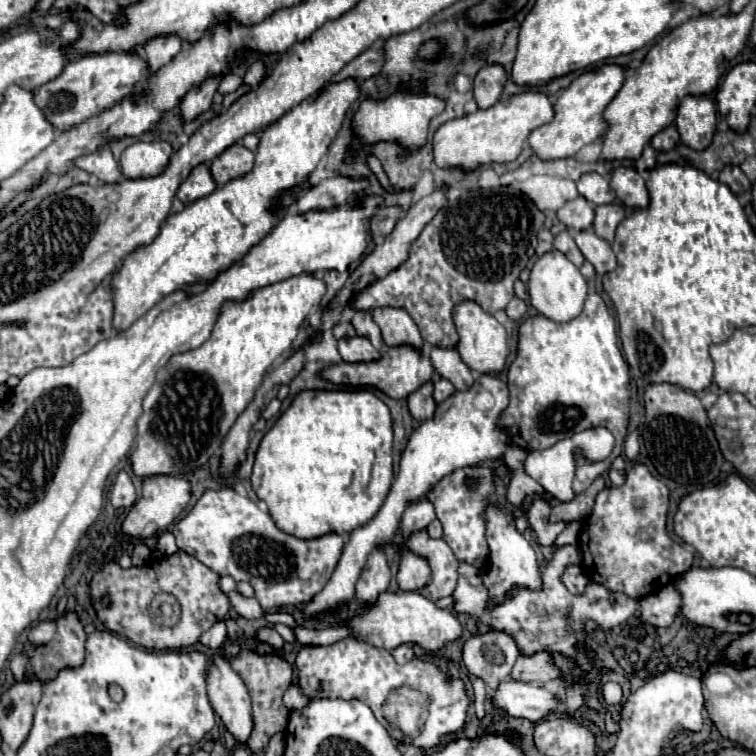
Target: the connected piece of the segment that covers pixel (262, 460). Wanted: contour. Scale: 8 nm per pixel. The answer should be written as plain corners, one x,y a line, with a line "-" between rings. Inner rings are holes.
369,388
300,392
262,438
256,452
252,488
266,502
276,526
296,538
314,540
326,534
352,532
370,522
388,496
394,478
393,437
390,410

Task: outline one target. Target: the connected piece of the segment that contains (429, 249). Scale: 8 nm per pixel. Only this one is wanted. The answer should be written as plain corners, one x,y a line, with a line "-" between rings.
506,186
484,190
480,194
470,194
456,204
448,204
442,208
434,220
422,230
418,240
410,248
408,260
392,270
386,278
372,282
366,290
362,290
354,306
358,310
368,310
368,308
380,308
380,306
394,306
394,308
404,308
420,328
420,334
424,342
430,346
438,348
456,348
459,336
456,334
452,310
464,300
474,300
484,308
486,314
494,314
498,310
504,310
508,302
514,298
512,284
518,280
518,274
526,268
528,260
534,256
534,240
536,234
544,226
544,214
534,206
534,202
520,194
514,192

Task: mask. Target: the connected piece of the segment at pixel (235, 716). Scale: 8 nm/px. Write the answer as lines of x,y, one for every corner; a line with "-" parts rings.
220,656
214,658
212,670
208,672
208,698
228,732
240,744
246,744
254,730
250,692
244,680

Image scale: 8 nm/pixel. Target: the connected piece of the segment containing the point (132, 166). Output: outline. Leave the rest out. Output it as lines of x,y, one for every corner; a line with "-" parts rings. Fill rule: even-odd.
164,140
134,142
120,156
124,178
150,178
160,174
172,156
172,146

